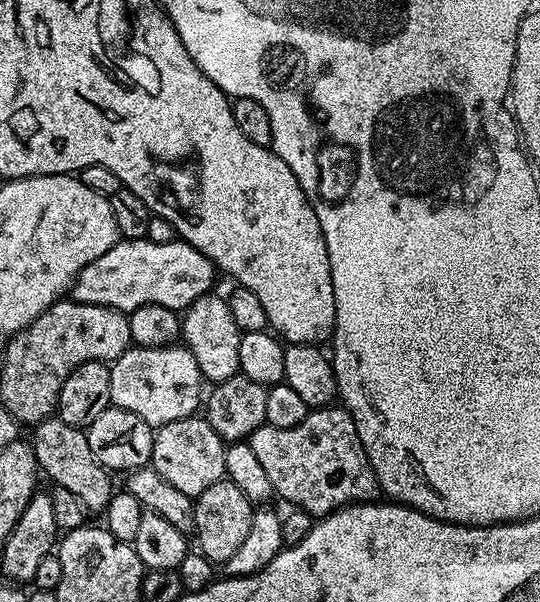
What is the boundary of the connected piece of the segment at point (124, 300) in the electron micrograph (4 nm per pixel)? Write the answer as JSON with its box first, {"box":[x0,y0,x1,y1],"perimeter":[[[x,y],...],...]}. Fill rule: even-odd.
{"box":[70,238,216,314],"perimeter":[[[147,238],[121,239],[102,258],[80,271],[70,296],[81,304],[104,304],[127,314],[138,306],[148,304],[148,298],[154,298],[152,294],[158,294],[158,288],[205,288],[211,293],[216,276],[216,265],[189,244],[159,244]]]}

